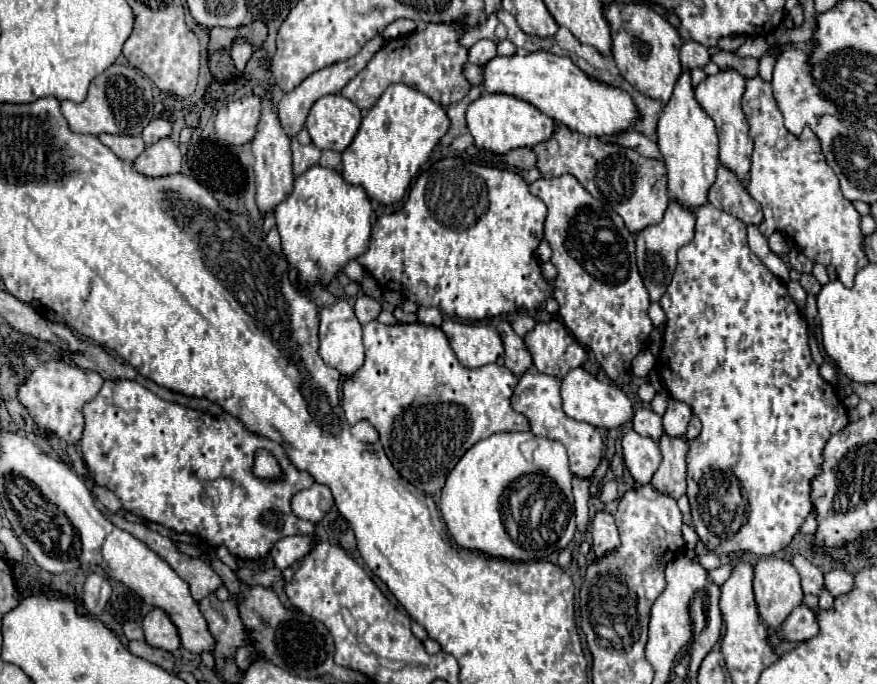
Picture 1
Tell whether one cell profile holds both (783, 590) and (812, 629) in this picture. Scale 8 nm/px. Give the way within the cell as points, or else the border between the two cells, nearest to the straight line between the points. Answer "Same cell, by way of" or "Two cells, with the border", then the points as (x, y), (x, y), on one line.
Two cells, with the border (773, 633), (780, 631), (788, 616), (803, 603)

